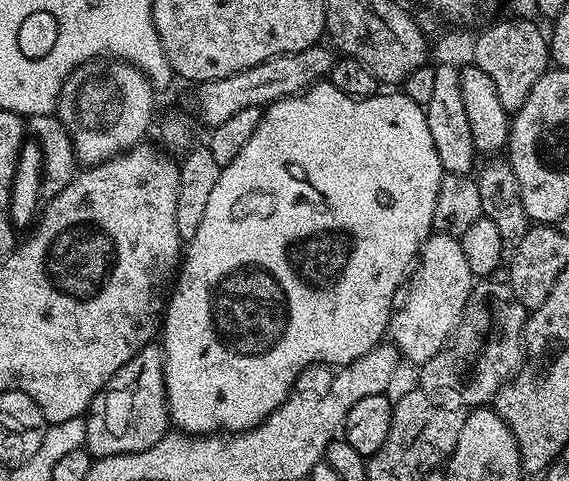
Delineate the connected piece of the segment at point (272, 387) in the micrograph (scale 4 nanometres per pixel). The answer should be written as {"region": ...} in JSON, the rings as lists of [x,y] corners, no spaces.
{"region":[[[320,79],[302,93],[295,93],[266,106],[262,110],[257,129],[253,135],[249,135],[249,143],[241,147],[233,163],[220,168],[217,187],[213,187],[209,194],[201,227],[197,227],[197,235],[186,242],[161,317],[167,416],[176,430],[188,435],[230,435],[252,429],[287,400],[295,376],[306,365],[315,365],[320,361],[323,365],[342,367],[365,355],[384,340],[397,294],[413,262],[418,258],[423,241],[433,232],[433,207],[444,175],[441,159],[437,159],[437,147],[433,147],[433,135],[429,135],[424,106],[402,91],[385,93],[374,97],[350,97],[345,95],[345,91],[337,91],[330,80]]]}

